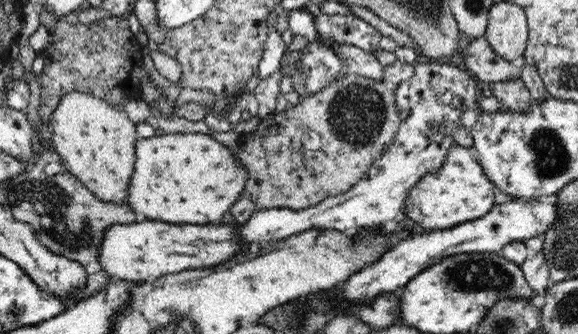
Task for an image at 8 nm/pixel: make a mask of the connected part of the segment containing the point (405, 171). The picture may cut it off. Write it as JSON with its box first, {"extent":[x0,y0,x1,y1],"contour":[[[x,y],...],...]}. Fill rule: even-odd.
{"extent":[241,60,478,243],"contour":[[[420,60],[414,64],[414,75],[399,83],[395,90],[395,102],[399,111],[400,129],[394,138],[394,143],[390,143],[384,153],[380,153],[380,159],[372,163],[372,167],[366,171],[366,175],[354,187],[350,188],[342,195],[334,195],[329,199],[324,199],[320,204],[301,210],[292,211],[290,209],[268,209],[258,211],[244,226],[241,235],[243,239],[248,239],[252,243],[266,243],[266,241],[282,241],[289,239],[292,235],[316,230],[316,232],[340,232],[346,234],[348,238],[356,235],[360,229],[372,229],[374,226],[384,227],[384,230],[394,231],[396,223],[402,219],[405,202],[408,193],[414,189],[420,179],[426,175],[436,173],[448,159],[448,151],[454,145],[454,129],[463,125],[462,115],[470,109],[478,109],[478,93],[476,93],[477,80],[470,78],[464,70],[460,70],[450,62],[439,62]],[[444,122],[444,129],[439,125]]]}

